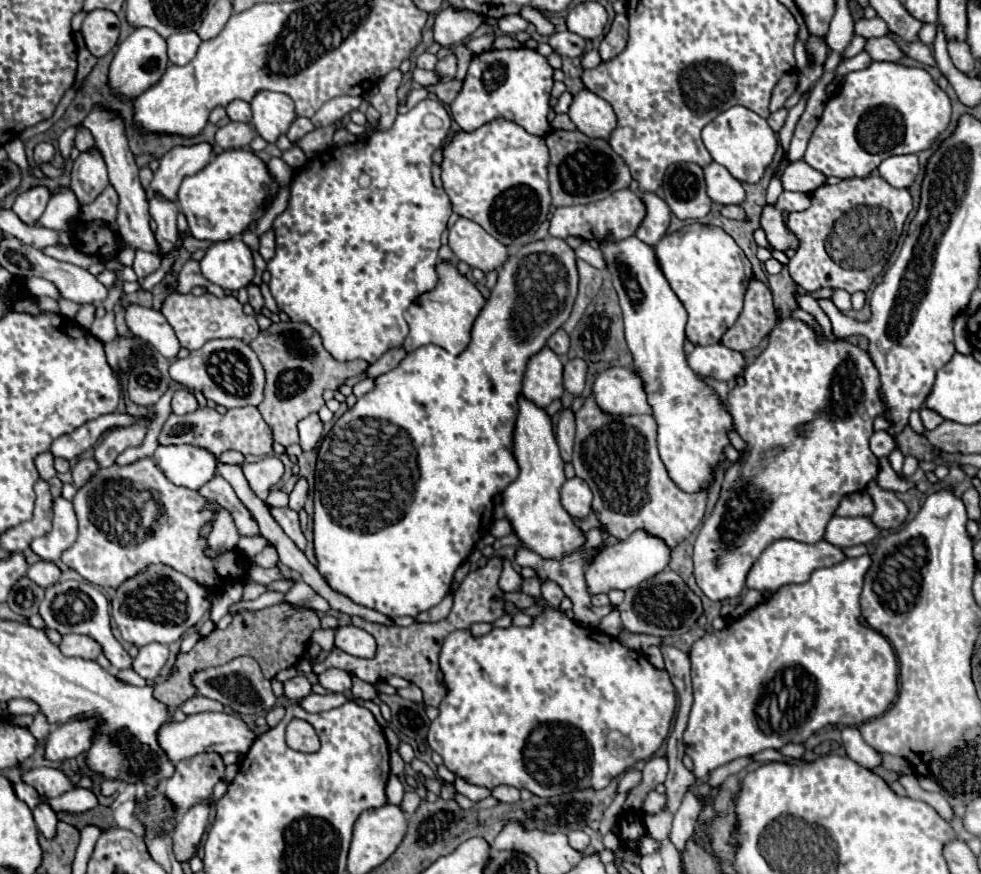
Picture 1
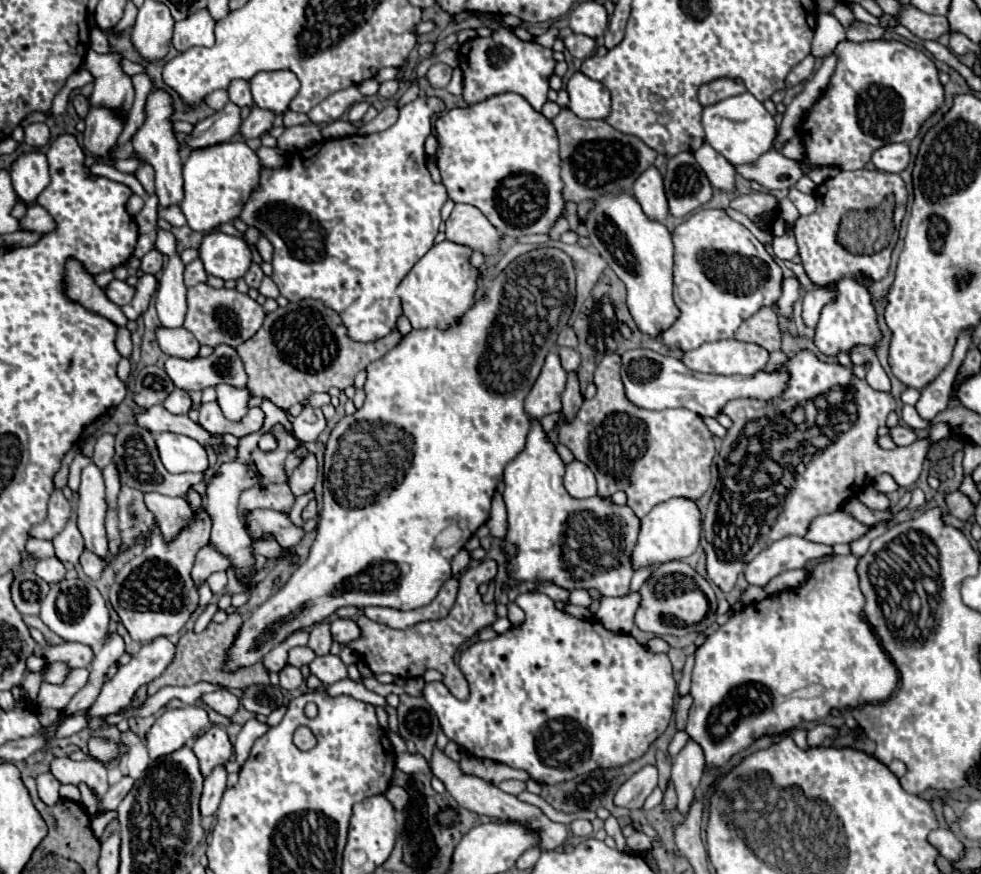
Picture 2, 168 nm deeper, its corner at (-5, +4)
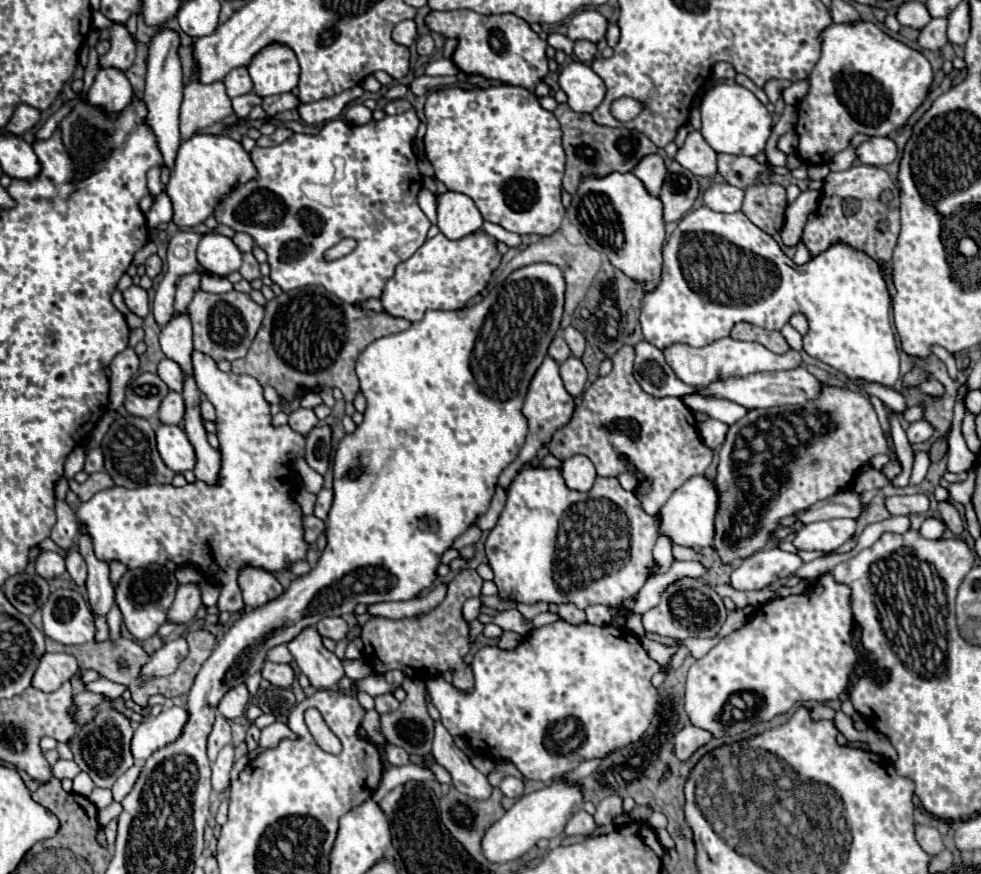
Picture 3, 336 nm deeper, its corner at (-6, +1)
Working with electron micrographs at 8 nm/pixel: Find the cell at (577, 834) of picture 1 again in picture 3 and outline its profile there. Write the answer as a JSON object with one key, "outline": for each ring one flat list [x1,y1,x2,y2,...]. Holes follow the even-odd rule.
{"outline":[[578,811,570,817,570,823,566,825,566,835,584,835,584,837,590,837,596,829,596,823,594,823,594,817,588,815,586,811]]}

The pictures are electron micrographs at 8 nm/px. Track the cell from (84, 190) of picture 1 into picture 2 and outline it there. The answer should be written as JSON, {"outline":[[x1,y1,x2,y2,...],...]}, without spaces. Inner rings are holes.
{"outline":[[91,106,85,116,85,138,83,146,95,156,103,156,109,148,115,146,119,134,123,132,125,118,111,108]]}

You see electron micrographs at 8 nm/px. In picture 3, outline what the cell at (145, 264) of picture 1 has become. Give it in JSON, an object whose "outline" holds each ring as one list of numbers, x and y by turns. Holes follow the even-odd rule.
{"outline":[[152,255,152,257,148,257,148,259,146,259,144,267,146,267,146,275,148,275,150,279,154,279,154,277,162,271,162,261,160,261,160,257,158,257,158,255]]}

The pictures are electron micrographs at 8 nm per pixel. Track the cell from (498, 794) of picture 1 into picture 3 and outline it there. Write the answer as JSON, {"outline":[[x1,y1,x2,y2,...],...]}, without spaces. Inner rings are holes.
{"outline":[[506,777,506,779,502,779,502,783,498,785,498,789,500,789,506,797,522,797,522,795,524,795,524,783,522,783,522,779,516,779,516,777]]}

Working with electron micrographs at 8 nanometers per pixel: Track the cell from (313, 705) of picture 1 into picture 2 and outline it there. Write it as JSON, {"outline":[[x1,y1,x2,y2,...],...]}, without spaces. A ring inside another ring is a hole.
{"outline":[[345,678,345,680,339,680,339,682,331,684,331,686,327,688,327,692,329,692,331,696,347,694,347,696,353,696,353,698,357,698,357,700,361,700,361,702,369,702,369,704,373,704,373,706,385,706,385,704,387,704,383,696,367,690,367,688,363,686,363,682,355,682,355,680,351,680,351,678]]}

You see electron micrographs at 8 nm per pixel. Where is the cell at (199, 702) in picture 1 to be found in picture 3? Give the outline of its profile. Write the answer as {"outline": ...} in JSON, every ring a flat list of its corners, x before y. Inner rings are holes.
{"outline":[[238,685,222,697,222,701,218,703,218,711,220,711,220,715,224,715,226,719,232,721,232,719,238,719,244,715,246,703,248,703,248,689,246,689,246,685]]}

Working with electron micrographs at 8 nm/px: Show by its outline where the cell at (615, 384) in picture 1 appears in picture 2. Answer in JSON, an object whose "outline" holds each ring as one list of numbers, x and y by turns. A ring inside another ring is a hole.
{"outline":[[635,348,623,354,621,378,625,384,627,398,647,410,665,410,665,408,687,408,699,416,715,416,729,400,735,398,755,398,755,400,773,400,785,392,789,386,789,372,757,372,753,376,713,376,699,374,673,356,665,356,647,348]]}

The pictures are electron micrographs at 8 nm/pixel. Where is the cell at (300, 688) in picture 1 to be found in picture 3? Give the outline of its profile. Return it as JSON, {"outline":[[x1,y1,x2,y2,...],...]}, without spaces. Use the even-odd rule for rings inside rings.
{"outline":[[272,661,264,663,262,677,268,679,272,685,282,687,282,689,292,687,292,683,296,681,296,675,294,675,294,671,292,671,290,665,278,665,278,663,272,663]]}

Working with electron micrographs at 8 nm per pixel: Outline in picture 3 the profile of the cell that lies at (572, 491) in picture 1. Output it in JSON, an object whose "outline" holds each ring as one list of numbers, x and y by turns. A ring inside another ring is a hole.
{"outline":[[574,455,562,463,562,477,570,489,586,493,596,481,596,469,588,457]]}

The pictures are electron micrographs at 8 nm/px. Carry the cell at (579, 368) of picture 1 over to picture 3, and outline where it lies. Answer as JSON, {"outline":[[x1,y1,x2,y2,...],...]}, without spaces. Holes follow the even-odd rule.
{"outline":[[556,335,556,337,554,337,554,341,550,343,548,355,550,355,552,359,556,359,558,363,564,363,568,357,572,357,572,351,566,347,566,341,562,339,562,335]]}

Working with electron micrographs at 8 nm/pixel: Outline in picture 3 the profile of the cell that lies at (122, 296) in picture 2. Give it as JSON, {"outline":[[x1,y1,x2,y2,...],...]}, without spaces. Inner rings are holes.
{"outline":[[132,285,132,287,128,287,122,295,124,295,126,307,128,307,132,313,136,313,136,315,140,315,140,317,146,317,146,315,148,315,148,311,150,311,148,293,146,293,142,287]]}

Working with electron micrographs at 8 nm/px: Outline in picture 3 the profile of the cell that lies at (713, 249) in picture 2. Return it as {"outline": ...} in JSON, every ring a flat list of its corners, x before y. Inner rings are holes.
{"outline":[[700,207,690,211,678,223,664,247,662,283,658,285,658,291,644,295,640,323,644,339,658,349,668,349,674,343,706,347,728,337,732,327,740,321,764,329,782,329,794,313,804,313,810,321,810,331,804,335,804,351,810,357,834,367,846,377,860,377,894,387,900,377,900,359,890,329,890,293,878,263,874,263,866,253,838,243,816,259,810,259,806,265,794,267,780,245,754,227,742,211,728,215]]}

